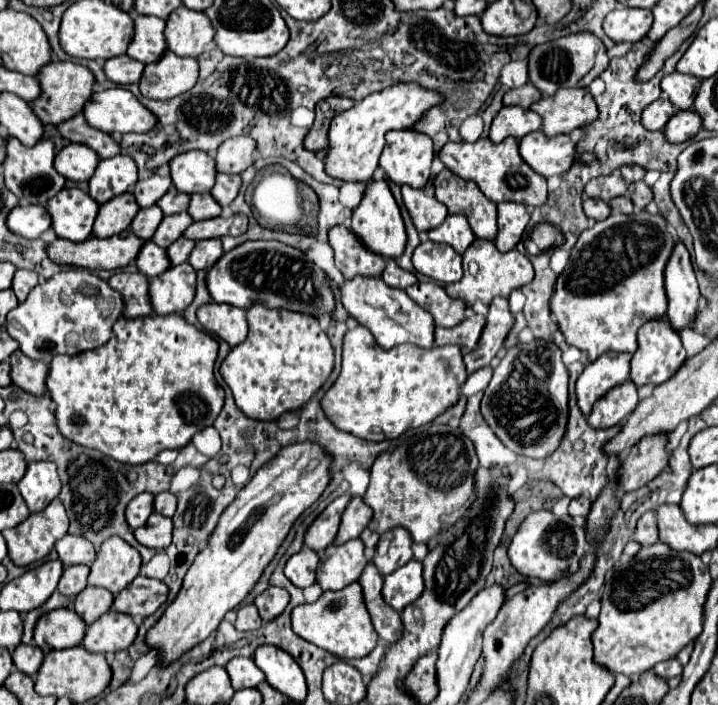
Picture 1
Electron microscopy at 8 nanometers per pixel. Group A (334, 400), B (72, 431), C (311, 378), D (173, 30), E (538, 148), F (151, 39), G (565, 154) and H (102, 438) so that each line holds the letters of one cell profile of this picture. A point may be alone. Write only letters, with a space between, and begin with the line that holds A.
A
B H
C
D
E G
F

